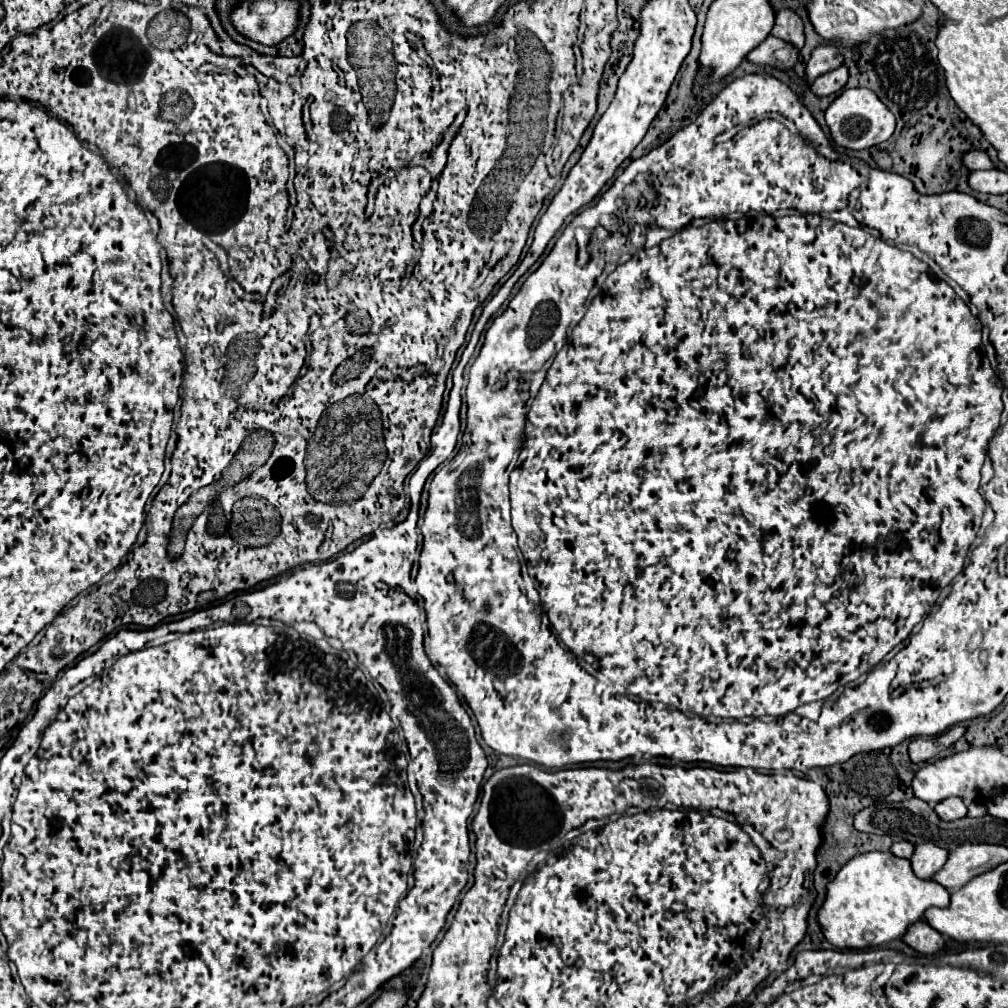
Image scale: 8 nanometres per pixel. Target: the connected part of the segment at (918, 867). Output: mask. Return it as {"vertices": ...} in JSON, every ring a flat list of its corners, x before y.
{"vertices":[[921,844,915,846,915,854,911,856,911,866,917,878,931,880,947,862,949,852,935,846,935,844]]}

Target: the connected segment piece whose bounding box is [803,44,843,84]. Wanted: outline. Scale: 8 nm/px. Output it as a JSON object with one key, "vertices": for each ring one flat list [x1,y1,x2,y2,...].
{"vertices":[[825,44,825,46,817,46,805,66,805,76,803,80,807,84,811,84,815,78,819,78,821,74,833,70,833,68,839,68,843,62,843,56,837,52,835,46,831,44]]}

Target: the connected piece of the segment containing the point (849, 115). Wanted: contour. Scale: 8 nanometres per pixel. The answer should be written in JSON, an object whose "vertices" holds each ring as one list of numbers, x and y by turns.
{"vertices":[[847,88,841,96,837,96,827,112,825,112,825,122,831,130,831,138,837,146,849,148,849,150,863,150,877,146,885,140,891,138,895,132,895,116,891,110,879,100,879,96,869,90,869,88]]}

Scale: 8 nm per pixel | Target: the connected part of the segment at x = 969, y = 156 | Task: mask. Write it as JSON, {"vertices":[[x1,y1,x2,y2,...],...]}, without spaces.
{"vertices":[[969,150,963,154,961,162,969,168,969,170,989,170,993,168,993,162,989,160,989,156,985,152,979,150]]}

